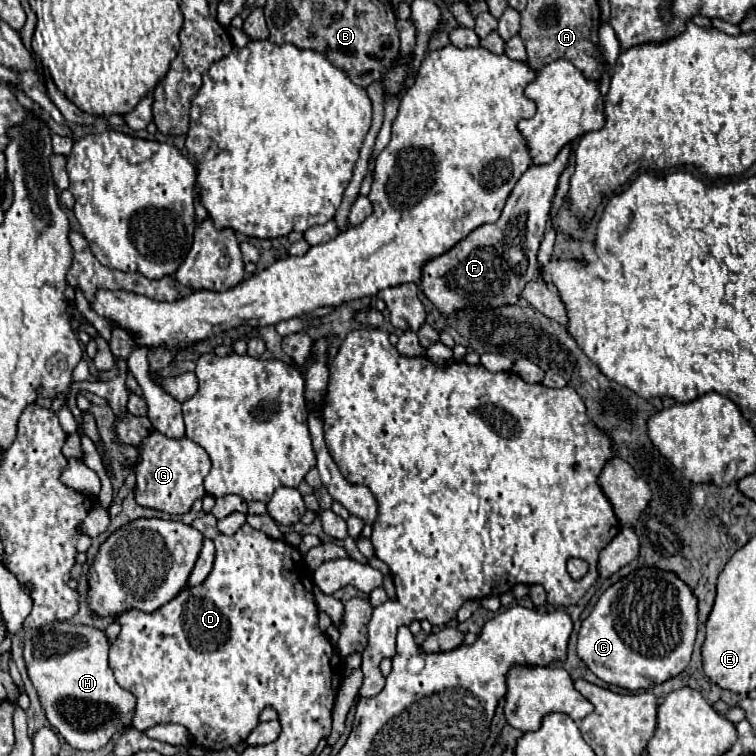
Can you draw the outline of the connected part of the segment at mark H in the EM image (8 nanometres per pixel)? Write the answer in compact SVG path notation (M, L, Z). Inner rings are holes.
M55 622L55 626L43 626L33 638L25 640L23 646L27 672L39 694L39 702L47 720L69 742L69 746L79 750L99 750L113 738L113 734L133 726L135 696L115 682L107 662L109 646L109 638L103 630L71 622Z

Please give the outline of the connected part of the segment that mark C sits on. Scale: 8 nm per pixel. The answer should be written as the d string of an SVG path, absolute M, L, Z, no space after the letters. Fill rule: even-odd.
M637 568L629 576L609 586L593 606L591 614L581 622L577 636L577 654L603 682L627 690L649 690L669 678L675 678L687 668L695 644L695 634L697 600L691 588L687 588L687 584L683 584L675 572L659 568Z

